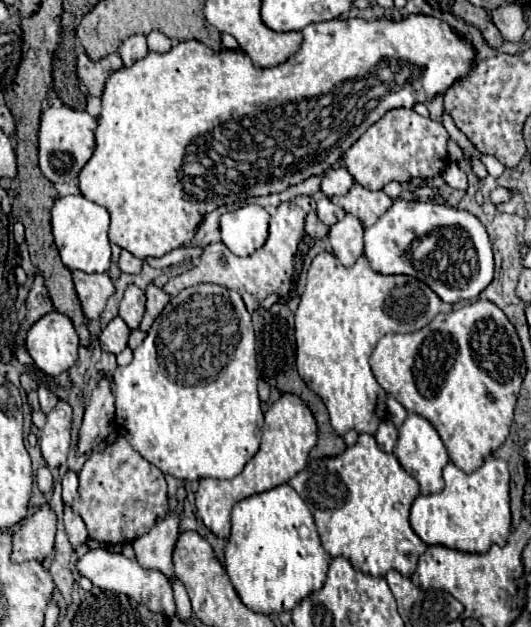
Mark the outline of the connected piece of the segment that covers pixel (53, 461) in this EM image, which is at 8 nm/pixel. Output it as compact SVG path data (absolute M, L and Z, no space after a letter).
M59 400L47 414L47 422L41 430L39 448L49 468L59 468L67 462L71 446L71 406Z

